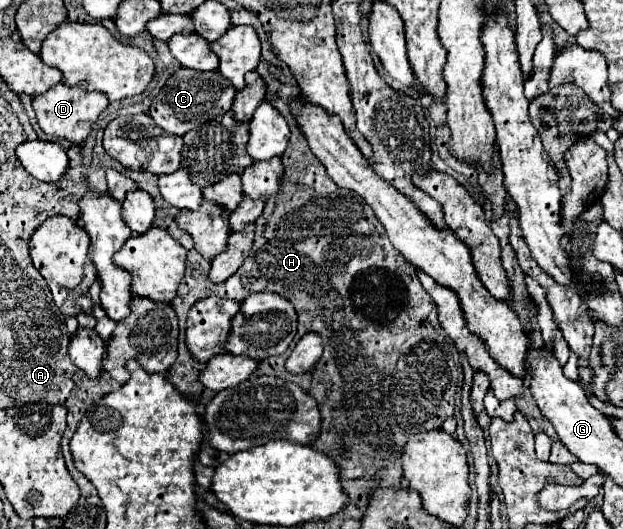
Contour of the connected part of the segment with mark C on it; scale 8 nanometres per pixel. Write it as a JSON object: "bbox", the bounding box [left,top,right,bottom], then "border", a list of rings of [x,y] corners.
{"bbox":[148,68,236,136],"border":[[[180,68],[168,78],[158,96],[152,100],[152,108],[148,114],[152,116],[156,126],[160,126],[164,132],[184,136],[202,122],[226,114],[234,104],[234,96],[236,96],[234,86],[218,70],[200,72],[200,70]]]}

